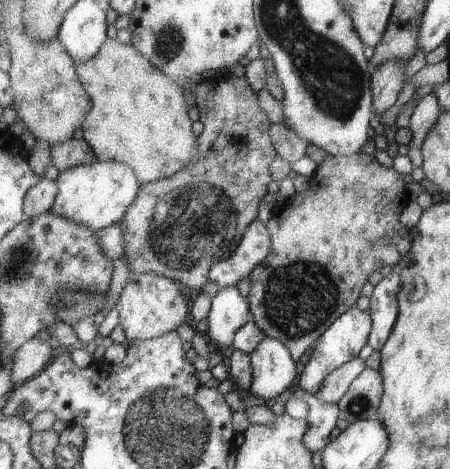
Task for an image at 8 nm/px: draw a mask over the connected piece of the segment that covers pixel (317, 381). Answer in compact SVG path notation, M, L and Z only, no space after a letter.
M351 308L345 312L322 336L315 345L309 361L299 377L299 388L310 394L316 395L323 387L324 380L328 378L337 368L360 357L364 346L368 344L372 329L374 327L371 311L362 311L360 308Z

